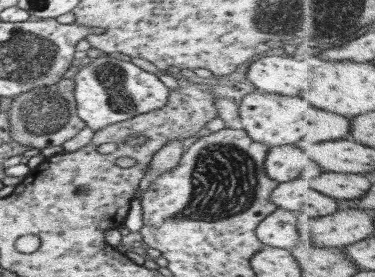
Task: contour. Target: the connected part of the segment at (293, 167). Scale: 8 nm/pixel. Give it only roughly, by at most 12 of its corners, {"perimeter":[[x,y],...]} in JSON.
{"perimeter":[[297,144],[269,148],[263,166],[277,184],[296,179],[304,166]]}

